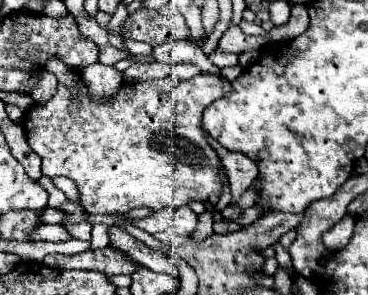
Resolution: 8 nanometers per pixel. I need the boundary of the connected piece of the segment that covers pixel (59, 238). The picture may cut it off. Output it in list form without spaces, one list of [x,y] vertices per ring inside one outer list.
[[[40,224],[30,234],[31,241],[66,242],[70,240],[70,234],[64,230],[62,224]]]

